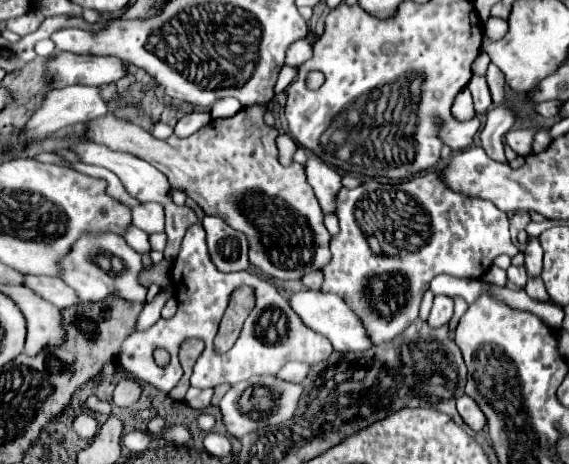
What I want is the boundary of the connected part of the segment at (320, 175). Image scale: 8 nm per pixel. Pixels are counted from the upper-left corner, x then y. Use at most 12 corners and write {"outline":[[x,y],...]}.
{"outline":[[315,154],[305,164],[307,182],[323,212],[335,212],[341,176]]}

